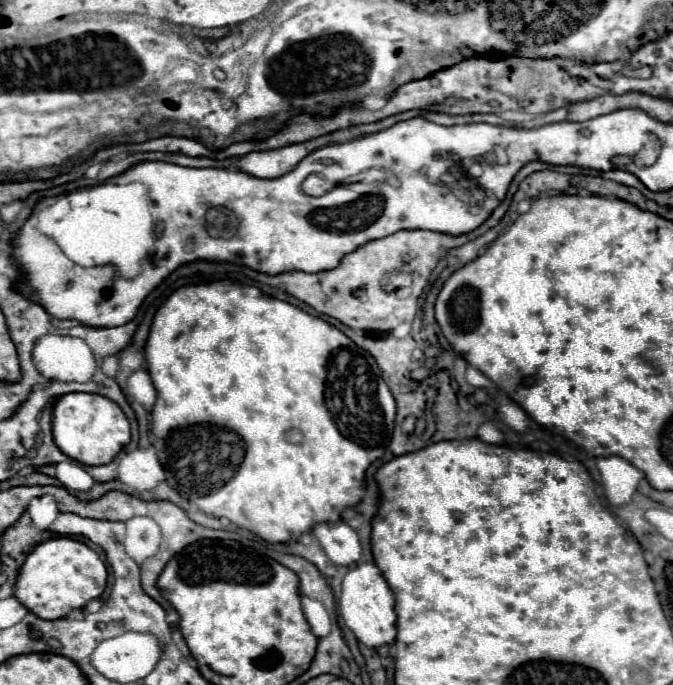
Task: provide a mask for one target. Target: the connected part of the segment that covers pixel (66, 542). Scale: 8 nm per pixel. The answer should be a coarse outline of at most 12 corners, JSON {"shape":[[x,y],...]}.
{"shape":[[38,542],[14,598],[44,620],[84,608],[106,566],[84,542]]}

